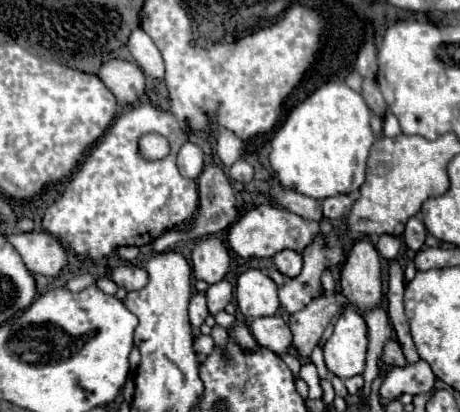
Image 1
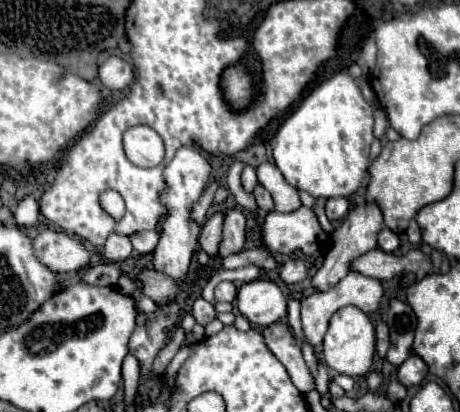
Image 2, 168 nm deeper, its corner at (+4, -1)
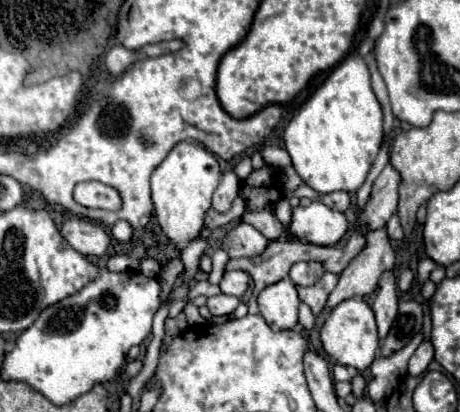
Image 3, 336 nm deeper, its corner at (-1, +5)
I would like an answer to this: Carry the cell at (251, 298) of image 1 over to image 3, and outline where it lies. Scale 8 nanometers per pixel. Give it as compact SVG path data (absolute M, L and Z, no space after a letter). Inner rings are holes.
M285 278L273 286L267 286L259 298L259 312L271 330L293 330L297 324L297 290L291 278Z

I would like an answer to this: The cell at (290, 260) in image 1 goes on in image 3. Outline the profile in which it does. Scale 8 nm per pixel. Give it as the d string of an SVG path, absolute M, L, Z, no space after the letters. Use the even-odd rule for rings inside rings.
M297 262L291 268L289 278L295 286L311 286L325 274L325 268L319 262Z

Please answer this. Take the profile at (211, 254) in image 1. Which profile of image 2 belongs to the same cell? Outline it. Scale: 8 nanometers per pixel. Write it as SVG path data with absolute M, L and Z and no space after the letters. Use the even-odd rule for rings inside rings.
M216 212L216 214L212 214L212 216L206 220L206 224L202 226L198 244L200 244L200 248L202 248L212 260L218 260L218 258L220 258L220 254L218 254L220 242L222 242L222 214Z

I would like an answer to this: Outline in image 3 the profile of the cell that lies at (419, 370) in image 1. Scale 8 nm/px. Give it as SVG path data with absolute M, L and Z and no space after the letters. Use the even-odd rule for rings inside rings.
M425 340L417 350L415 350L415 354L411 356L411 360L409 360L409 374L411 376L421 376L425 370L427 370L427 366L429 366L429 362L433 360L433 344L429 342L429 340Z

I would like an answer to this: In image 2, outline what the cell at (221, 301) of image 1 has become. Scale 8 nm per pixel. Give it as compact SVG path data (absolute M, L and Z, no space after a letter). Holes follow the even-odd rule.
M220 282L216 286L216 300L218 302L234 302L236 298L236 284L234 282Z

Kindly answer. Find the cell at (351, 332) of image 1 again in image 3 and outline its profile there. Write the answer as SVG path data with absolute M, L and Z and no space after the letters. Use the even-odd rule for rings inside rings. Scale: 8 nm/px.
M359 296L343 300L341 304L337 304L329 312L329 316L327 316L327 320L321 328L321 342L323 342L325 352L331 358L335 358L339 364L353 366L359 372L369 368L371 362L375 360L375 354L377 354L377 348L379 348L379 334L377 334L375 314L373 314L371 306Z

